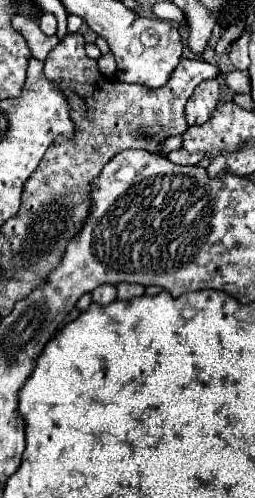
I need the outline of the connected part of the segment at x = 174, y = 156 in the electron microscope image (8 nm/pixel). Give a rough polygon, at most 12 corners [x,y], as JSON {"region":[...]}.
{"region":[[173,150],[167,158],[175,164],[199,164],[203,152]]}

